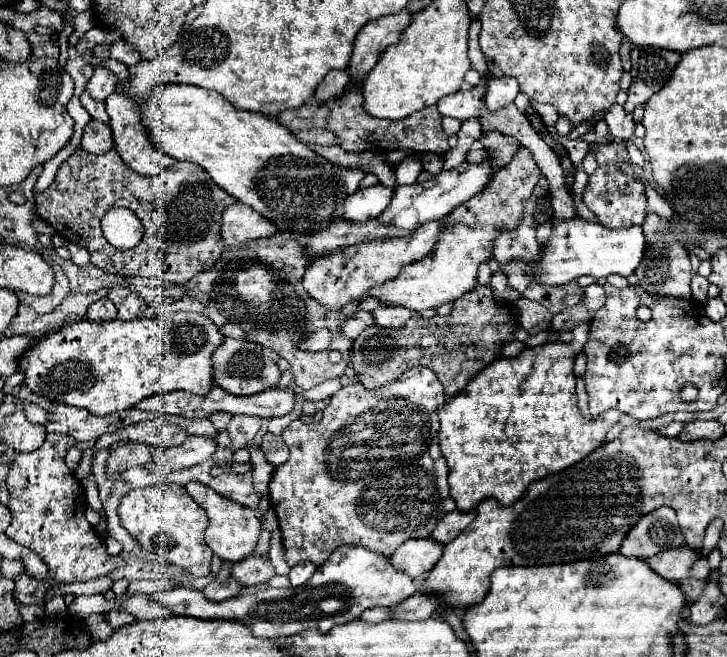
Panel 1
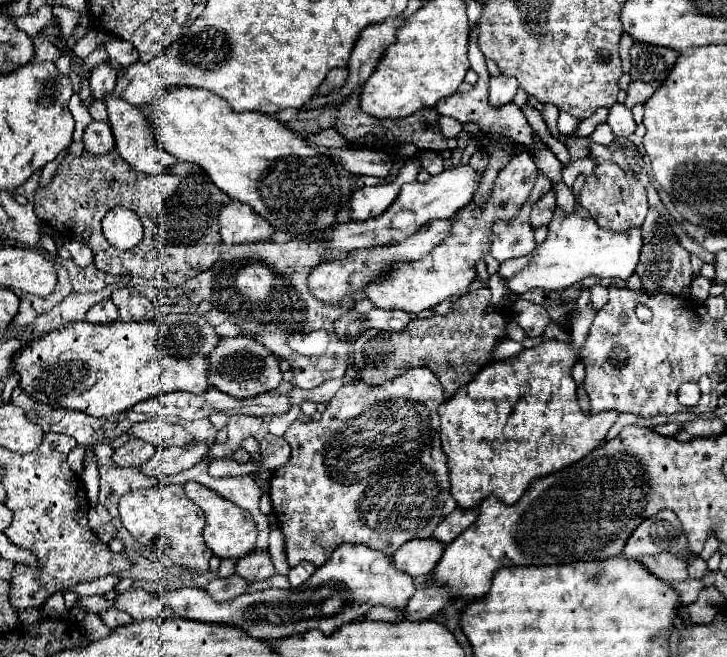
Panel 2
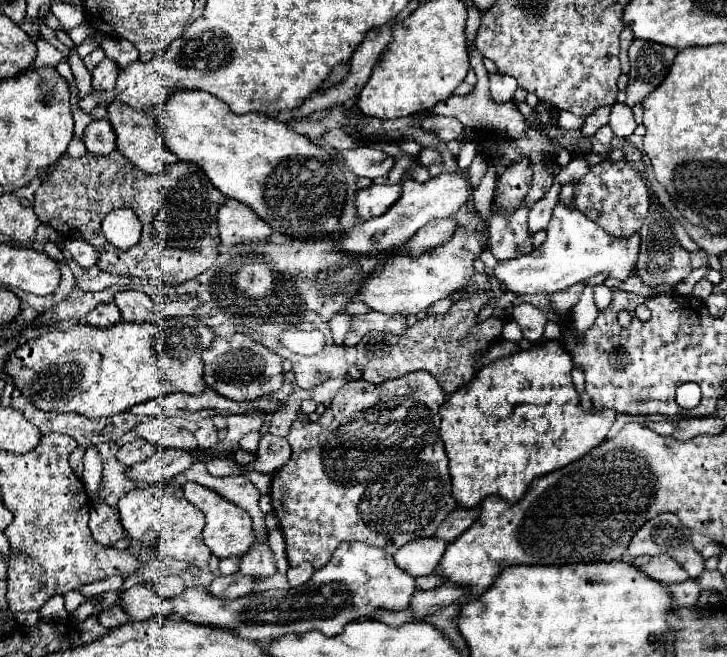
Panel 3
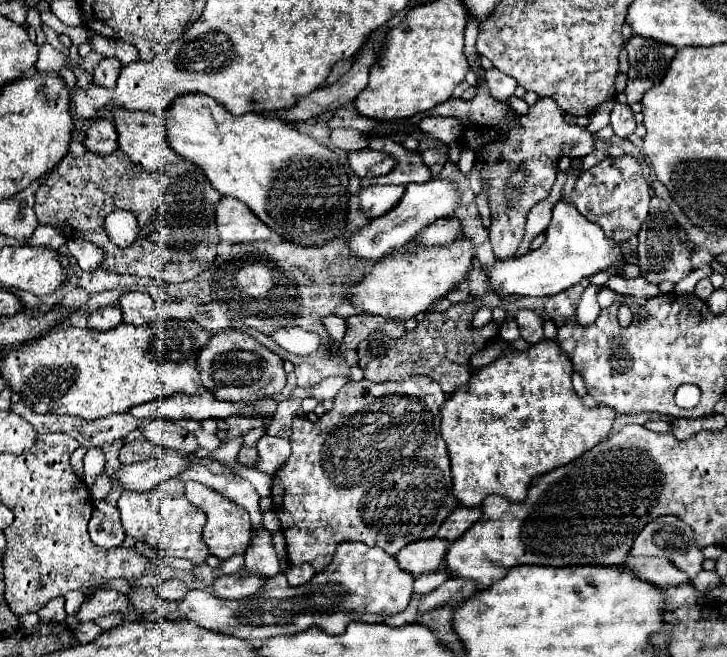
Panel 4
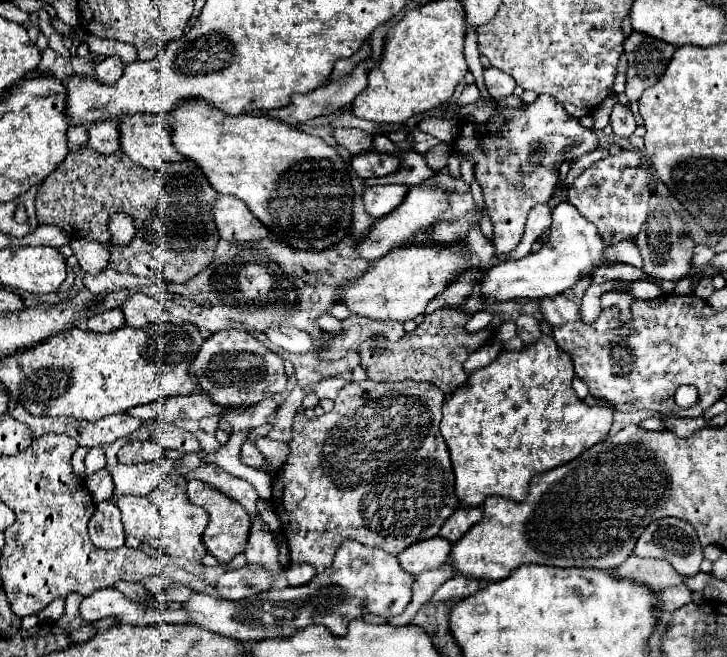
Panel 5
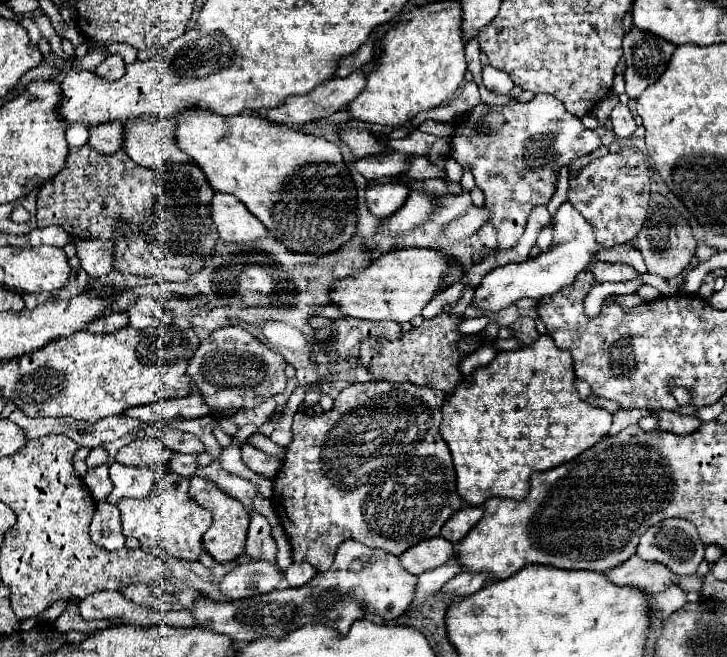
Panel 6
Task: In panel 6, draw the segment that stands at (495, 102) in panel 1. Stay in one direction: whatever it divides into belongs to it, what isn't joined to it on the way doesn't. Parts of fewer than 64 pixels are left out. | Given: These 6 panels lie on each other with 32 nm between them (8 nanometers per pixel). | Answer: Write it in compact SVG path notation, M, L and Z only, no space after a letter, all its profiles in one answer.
M482 66L482 82L494 94L508 94L514 88L514 82L506 72L500 72L490 66Z

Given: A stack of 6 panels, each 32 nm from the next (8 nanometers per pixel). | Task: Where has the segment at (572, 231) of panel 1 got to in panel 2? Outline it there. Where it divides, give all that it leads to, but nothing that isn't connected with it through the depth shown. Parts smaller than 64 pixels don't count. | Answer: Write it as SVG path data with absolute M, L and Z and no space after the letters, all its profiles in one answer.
M556 208L554 218L548 224L548 240L536 246L532 256L502 262L498 266L498 276L506 282L508 290L516 294L524 294L526 290L564 290L588 276L626 280L636 270L640 250L640 228L632 228L630 232L610 232L602 230L592 218Z

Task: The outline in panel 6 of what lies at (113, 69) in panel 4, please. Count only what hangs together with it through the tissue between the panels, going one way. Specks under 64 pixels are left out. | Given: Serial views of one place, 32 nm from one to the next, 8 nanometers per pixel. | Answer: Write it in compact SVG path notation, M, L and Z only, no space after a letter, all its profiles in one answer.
M108 54L106 60L96 68L96 74L106 80L118 80L120 76L124 76L124 72L126 72L126 64L118 54Z

